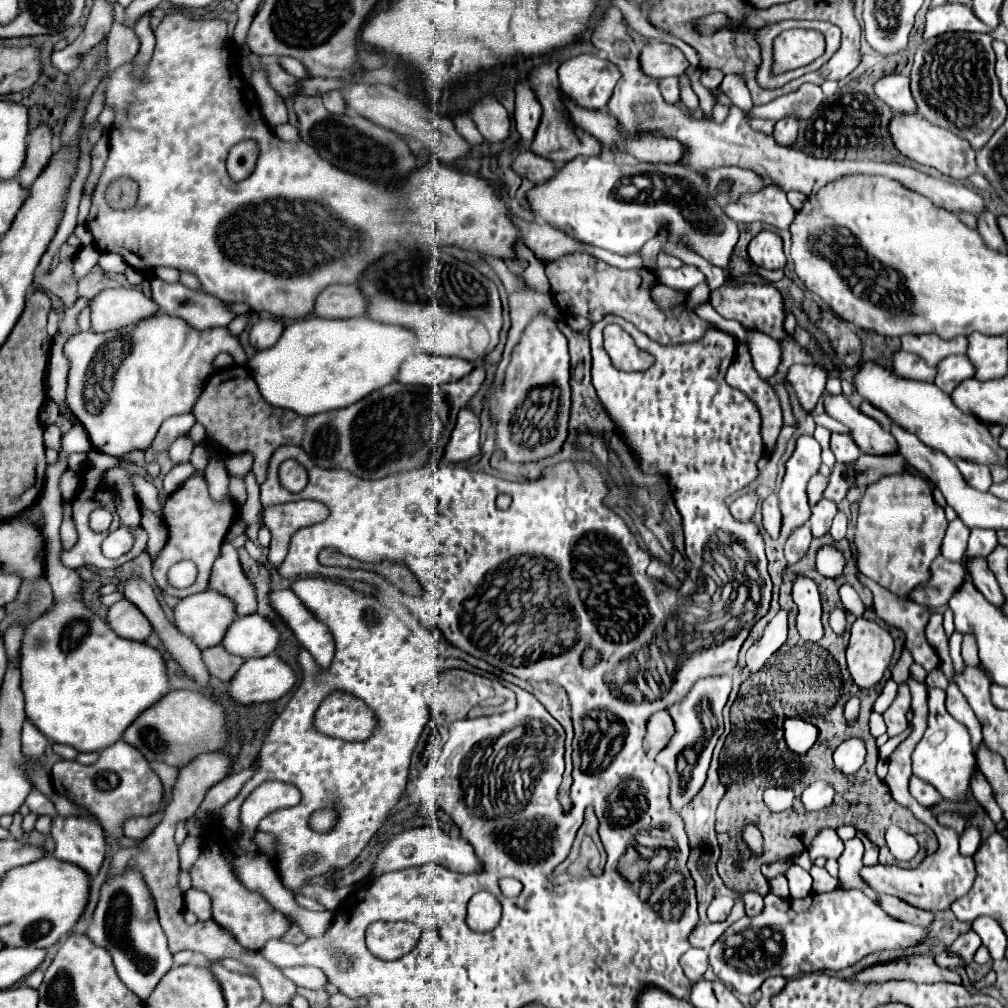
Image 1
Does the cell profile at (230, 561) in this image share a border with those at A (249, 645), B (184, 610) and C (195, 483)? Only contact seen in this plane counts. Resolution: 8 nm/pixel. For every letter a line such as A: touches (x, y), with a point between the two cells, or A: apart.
A: touches (247, 614)
B: touches (228, 597)
C: touches (215, 560)

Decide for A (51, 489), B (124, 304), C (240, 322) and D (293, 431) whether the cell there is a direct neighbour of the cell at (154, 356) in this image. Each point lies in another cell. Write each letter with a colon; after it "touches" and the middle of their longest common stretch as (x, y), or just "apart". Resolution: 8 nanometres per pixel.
A: touches (87, 434)
B: touches (123, 326)
C: touches (231, 333)
D: touches (202, 391)

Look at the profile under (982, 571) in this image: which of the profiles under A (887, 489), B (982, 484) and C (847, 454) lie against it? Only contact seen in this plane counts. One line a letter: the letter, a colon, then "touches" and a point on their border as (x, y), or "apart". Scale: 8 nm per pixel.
A: apart
B: apart
C: apart

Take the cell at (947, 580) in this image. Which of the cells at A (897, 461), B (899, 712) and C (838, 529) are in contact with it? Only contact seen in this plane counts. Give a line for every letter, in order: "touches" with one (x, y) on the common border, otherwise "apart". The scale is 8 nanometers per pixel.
A: apart
B: apart
C: apart

